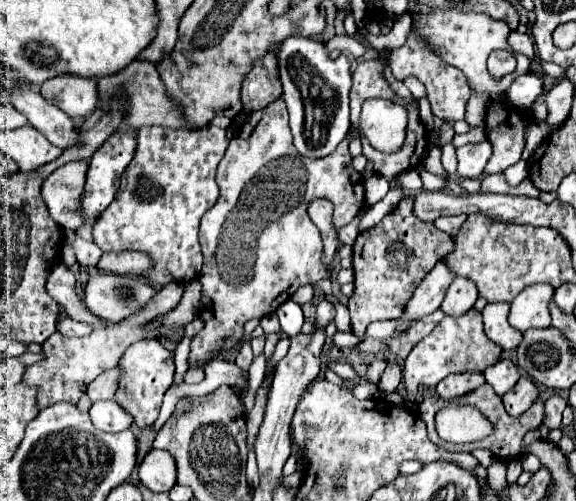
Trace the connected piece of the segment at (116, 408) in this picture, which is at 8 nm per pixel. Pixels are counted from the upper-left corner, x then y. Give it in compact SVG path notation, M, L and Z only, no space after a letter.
M115 400L95 402L89 414L91 414L93 426L103 432L121 432L133 424L133 418Z

